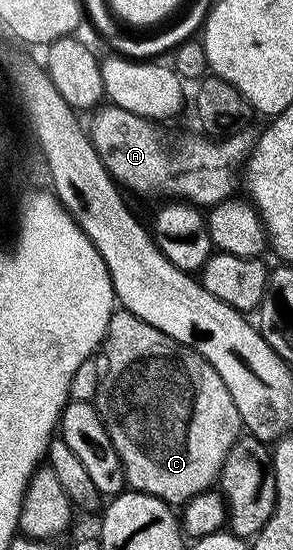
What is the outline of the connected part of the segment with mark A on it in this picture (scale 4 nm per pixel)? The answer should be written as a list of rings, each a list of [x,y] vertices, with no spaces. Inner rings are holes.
[[[112,103],[92,110],[90,117],[93,118],[87,121],[88,137],[118,186],[145,197],[180,199],[194,207],[212,207],[234,196],[233,188],[239,185],[239,170],[258,139],[258,134],[252,133],[249,127],[221,140],[205,135],[185,137],[177,147],[176,161],[152,120],[123,111],[123,107]]]

